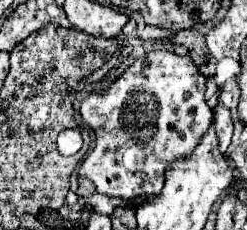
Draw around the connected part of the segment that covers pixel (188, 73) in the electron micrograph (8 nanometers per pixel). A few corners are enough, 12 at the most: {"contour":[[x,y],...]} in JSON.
{"contour":[[147,51],[81,103],[97,193],[159,195],[209,131],[191,57]]}

